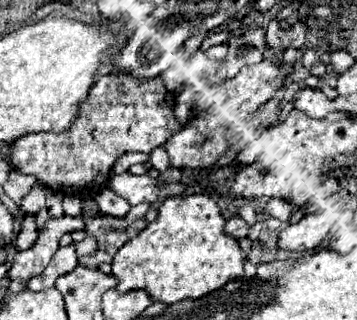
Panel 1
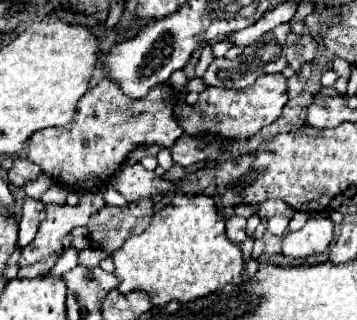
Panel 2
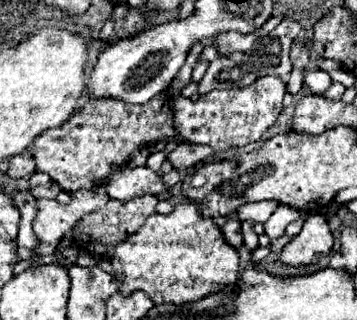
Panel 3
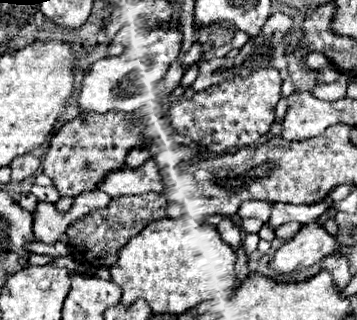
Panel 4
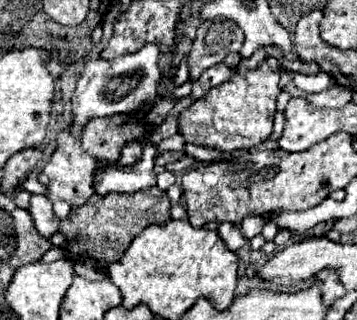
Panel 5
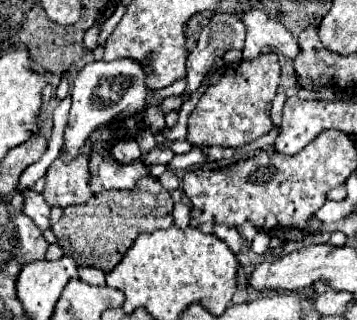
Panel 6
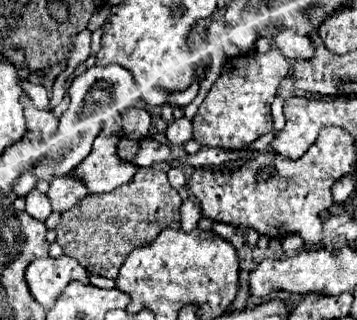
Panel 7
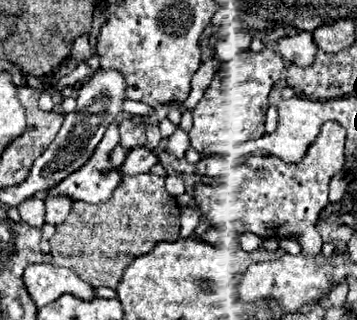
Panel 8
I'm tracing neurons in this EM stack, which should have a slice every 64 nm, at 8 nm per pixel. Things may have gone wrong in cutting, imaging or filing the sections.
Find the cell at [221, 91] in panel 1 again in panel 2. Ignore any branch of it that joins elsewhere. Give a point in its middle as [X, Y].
[230, 114]

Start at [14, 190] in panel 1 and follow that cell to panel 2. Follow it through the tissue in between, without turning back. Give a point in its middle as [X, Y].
[21, 172]

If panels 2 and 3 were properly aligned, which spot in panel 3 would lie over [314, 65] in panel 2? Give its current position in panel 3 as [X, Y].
[313, 67]

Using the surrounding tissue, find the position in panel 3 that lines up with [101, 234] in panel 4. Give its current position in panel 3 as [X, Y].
[99, 231]

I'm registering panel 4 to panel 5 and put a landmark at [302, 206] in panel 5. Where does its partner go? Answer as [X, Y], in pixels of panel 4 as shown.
[301, 204]

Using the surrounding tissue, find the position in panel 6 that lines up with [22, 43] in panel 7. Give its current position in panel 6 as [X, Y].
[26, 41]

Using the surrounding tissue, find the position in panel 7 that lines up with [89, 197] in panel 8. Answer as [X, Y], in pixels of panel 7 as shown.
[92, 191]

